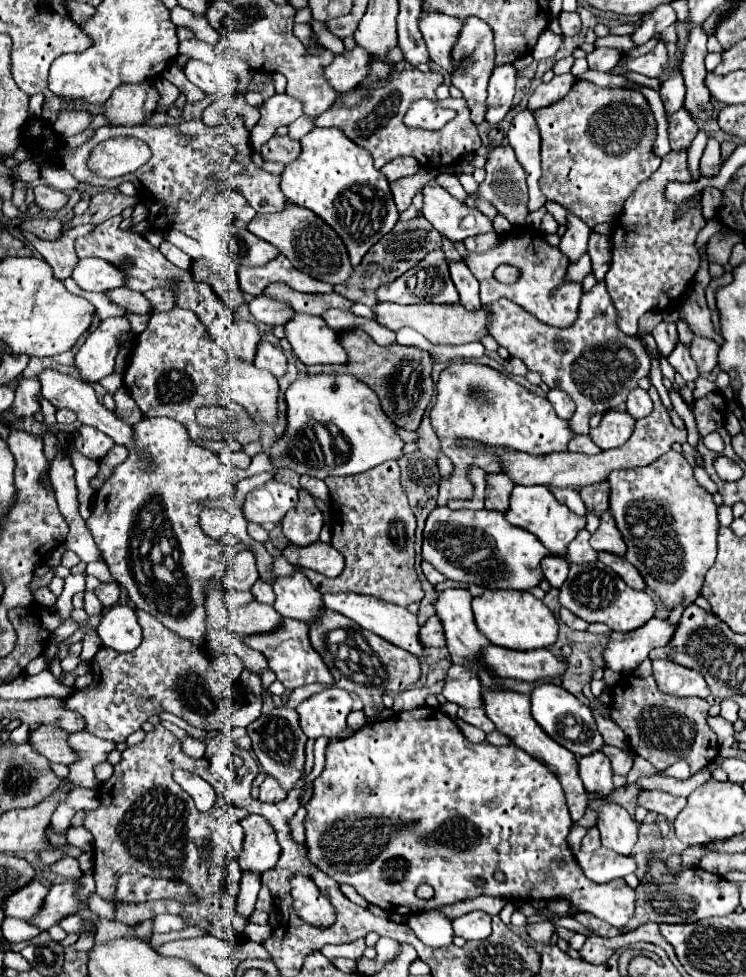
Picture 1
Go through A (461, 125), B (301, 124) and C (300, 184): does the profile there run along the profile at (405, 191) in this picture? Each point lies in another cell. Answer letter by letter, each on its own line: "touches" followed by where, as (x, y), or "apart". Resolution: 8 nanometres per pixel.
A: touches (429, 169)
B: apart
C: touches (393, 198)

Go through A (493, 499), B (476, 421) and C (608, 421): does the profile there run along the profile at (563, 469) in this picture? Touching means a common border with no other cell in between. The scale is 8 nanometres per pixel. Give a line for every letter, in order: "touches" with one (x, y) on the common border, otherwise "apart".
A: touches (510, 477)
B: touches (530, 453)
C: touches (622, 443)

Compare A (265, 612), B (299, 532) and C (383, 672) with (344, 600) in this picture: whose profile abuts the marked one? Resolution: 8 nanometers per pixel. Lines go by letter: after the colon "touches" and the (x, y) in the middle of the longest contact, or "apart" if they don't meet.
A: apart
B: apart
C: touches (373, 632)

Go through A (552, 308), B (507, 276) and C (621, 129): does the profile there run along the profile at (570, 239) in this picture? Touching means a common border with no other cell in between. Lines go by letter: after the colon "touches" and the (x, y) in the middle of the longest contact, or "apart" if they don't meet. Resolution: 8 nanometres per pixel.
A: touches (563, 254)
B: apart
C: touches (579, 219)

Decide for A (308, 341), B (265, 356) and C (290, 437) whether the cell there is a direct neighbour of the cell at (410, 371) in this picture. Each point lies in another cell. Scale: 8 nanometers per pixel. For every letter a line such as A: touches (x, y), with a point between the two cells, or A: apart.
A: touches (343, 347)
B: apart
C: touches (377, 397)

